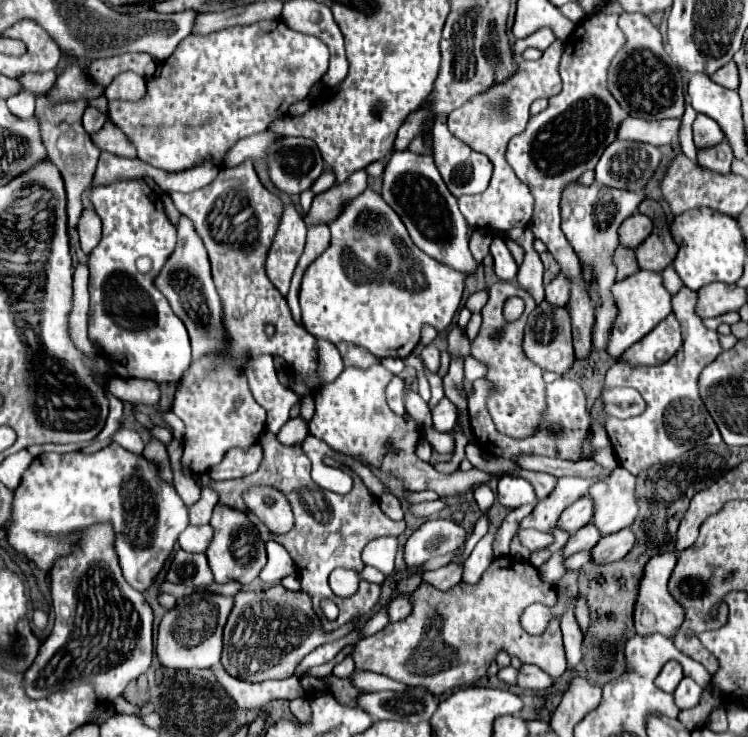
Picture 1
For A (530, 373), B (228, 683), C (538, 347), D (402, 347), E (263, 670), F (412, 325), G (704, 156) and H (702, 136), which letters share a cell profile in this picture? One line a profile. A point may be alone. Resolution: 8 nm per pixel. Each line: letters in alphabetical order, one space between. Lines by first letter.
A
B
C
D F
E
G
H

